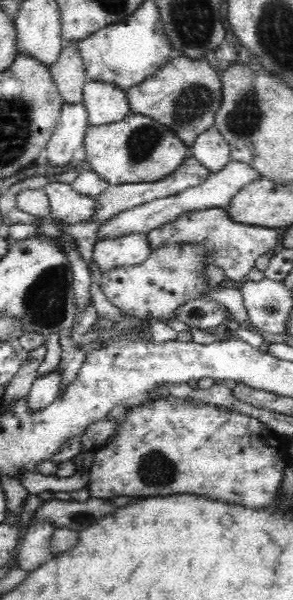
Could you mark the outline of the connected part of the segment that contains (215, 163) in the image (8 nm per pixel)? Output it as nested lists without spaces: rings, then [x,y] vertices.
[[[215,125],[197,137],[190,154],[210,169],[210,173],[222,169],[231,160],[230,146]]]

